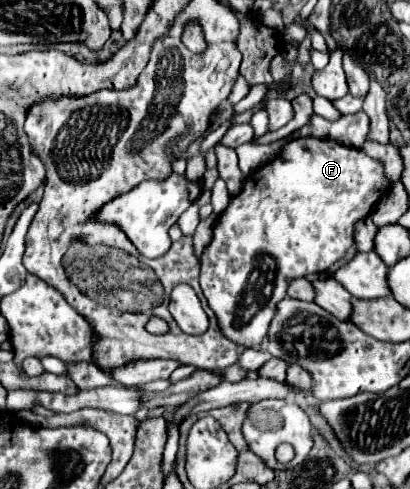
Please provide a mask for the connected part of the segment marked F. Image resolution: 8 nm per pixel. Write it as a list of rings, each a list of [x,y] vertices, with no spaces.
[[[329,138],[291,140],[275,160],[247,176],[241,192],[231,198],[229,206],[213,224],[213,238],[201,256],[199,284],[209,308],[217,316],[221,334],[243,348],[263,350],[275,306],[285,298],[285,284],[293,278],[323,272],[343,258],[353,244],[353,224],[373,210],[389,186],[379,160],[369,158],[363,150],[343,146]]]

